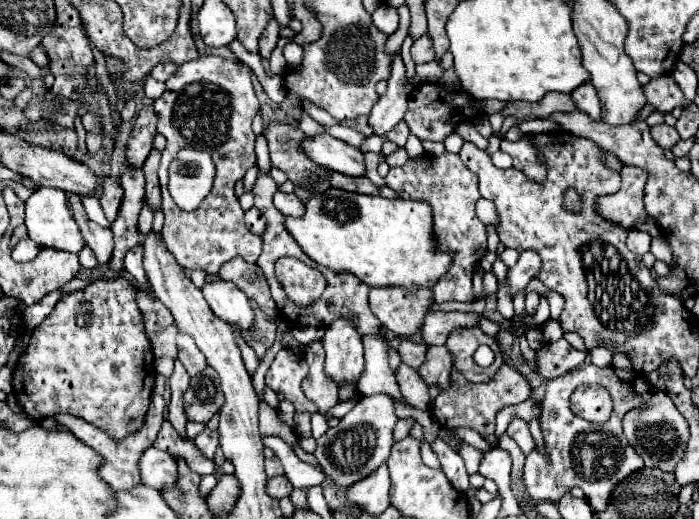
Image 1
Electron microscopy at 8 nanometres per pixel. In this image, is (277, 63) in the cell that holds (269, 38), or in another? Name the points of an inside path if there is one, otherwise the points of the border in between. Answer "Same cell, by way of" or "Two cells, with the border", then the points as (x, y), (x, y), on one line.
Two cells, with the border (269, 61), (270, 57), (272, 56), (272, 53), (275, 51), (275, 48), (278, 46), (278, 41), (280, 41), (280, 39)

